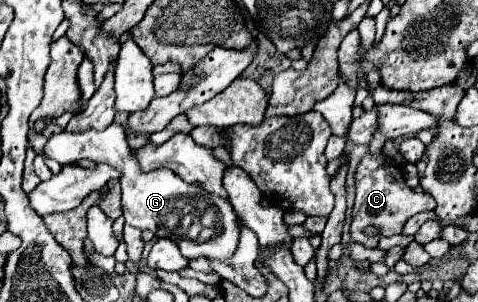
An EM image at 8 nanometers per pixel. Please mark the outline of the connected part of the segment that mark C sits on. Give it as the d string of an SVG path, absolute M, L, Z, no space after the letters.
M382 148L376 152L366 152L366 156L360 160L356 170L356 202L354 202L352 226L350 226L350 234L356 242L364 244L366 248L376 248L378 236L372 236L372 238L366 236L362 232L366 226L370 224L378 226L382 236L402 234L402 228L410 216L424 210L434 210L434 208L436 208L436 200L426 192L414 192L412 188L408 188L402 170L384 160Z

